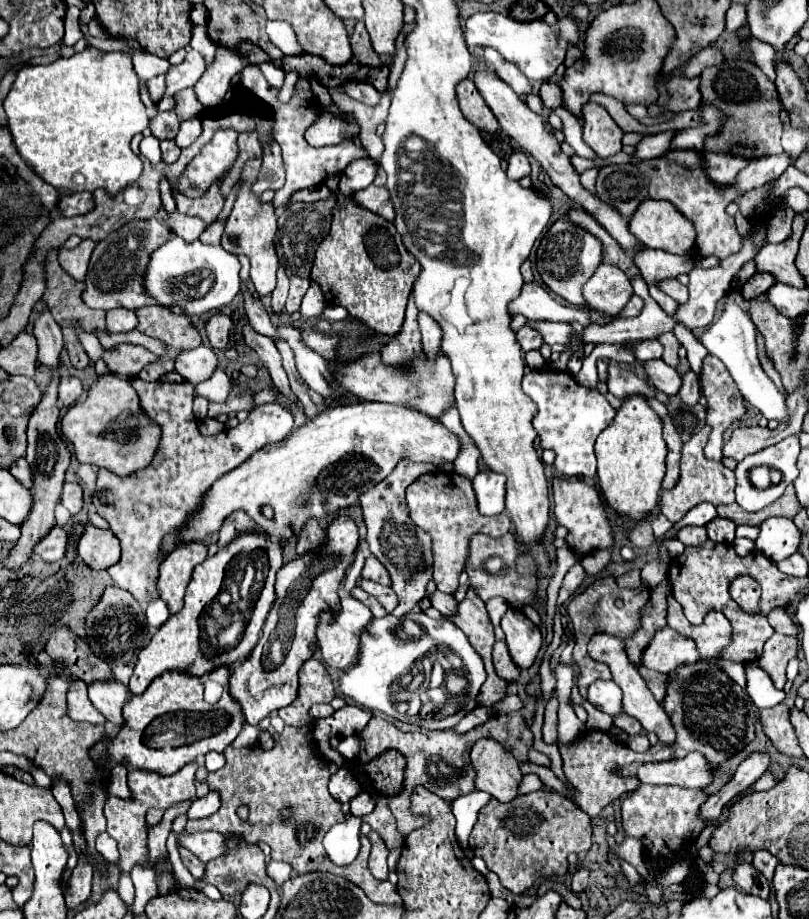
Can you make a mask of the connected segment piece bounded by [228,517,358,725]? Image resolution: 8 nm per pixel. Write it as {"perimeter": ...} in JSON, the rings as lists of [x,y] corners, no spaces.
{"perimeter":[[[338,517],[328,525],[328,543],[324,547],[288,561],[278,571],[278,577],[276,577],[276,601],[274,601],[274,605],[272,605],[272,609],[268,613],[268,619],[264,623],[262,637],[258,641],[258,645],[254,647],[254,651],[250,653],[250,657],[230,669],[228,689],[230,689],[232,699],[236,699],[236,703],[240,703],[246,723],[258,725],[266,715],[270,715],[272,711],[278,711],[280,707],[290,705],[296,699],[298,669],[308,657],[312,657],[310,645],[316,643],[318,615],[322,611],[328,611],[328,609],[330,611],[338,609],[338,587],[340,587],[342,577],[346,575],[346,569],[354,561],[356,545],[358,545],[358,529],[356,529],[354,521],[350,517]]]}

